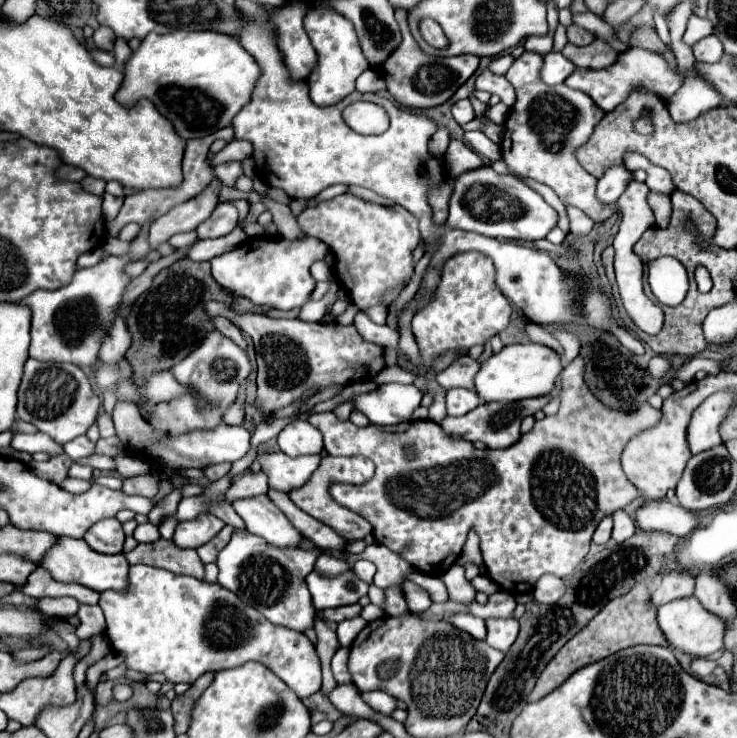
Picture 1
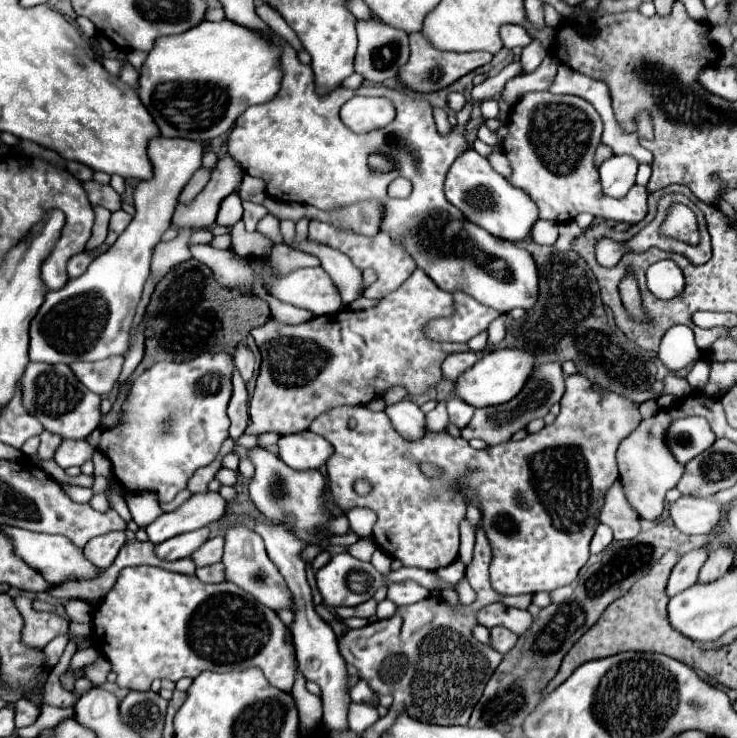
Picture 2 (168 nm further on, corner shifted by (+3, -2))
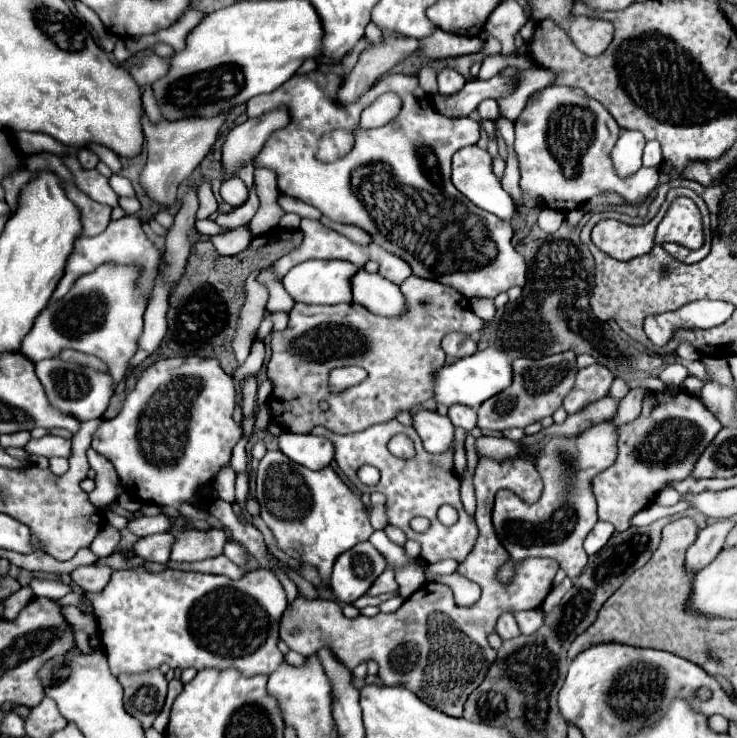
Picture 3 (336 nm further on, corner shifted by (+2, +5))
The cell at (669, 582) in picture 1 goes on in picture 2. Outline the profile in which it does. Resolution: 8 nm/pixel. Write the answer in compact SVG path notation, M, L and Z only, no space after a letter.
M703 545L699 549L693 549L689 553L685 553L677 565L673 567L671 571L671 577L669 577L669 583L667 583L667 595L673 597L681 591L685 591L687 587L691 587L693 583L697 583L697 577L699 577L699 569L703 567L705 559L709 555L709 549Z

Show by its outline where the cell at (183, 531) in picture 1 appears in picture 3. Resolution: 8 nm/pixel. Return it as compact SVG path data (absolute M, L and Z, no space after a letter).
M152 534L152 536L144 536L136 542L134 546L134 554L142 556L146 560L152 562L168 562L170 560L170 546L174 544L174 536L172 534Z

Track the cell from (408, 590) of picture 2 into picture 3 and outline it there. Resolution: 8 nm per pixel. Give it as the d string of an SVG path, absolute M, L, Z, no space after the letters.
M384 570L384 572L376 578L374 586L368 590L368 594L372 594L372 596L384 594L384 592L394 592L394 594L398 594L398 582L394 580L394 572L392 572L392 570Z

